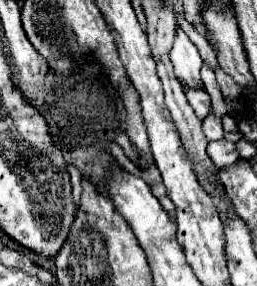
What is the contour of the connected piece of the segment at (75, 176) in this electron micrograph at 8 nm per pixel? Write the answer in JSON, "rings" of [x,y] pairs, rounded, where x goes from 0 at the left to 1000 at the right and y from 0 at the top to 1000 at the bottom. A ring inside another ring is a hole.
{"rings":[[[280,573],[261,577],[261,594],[272,612],[272,633],[280,643],[280,682],[288,692],[288,706],[296,713],[296,734],[304,734],[319,678],[319,650],[315,650],[319,615],[300,584]]]}

